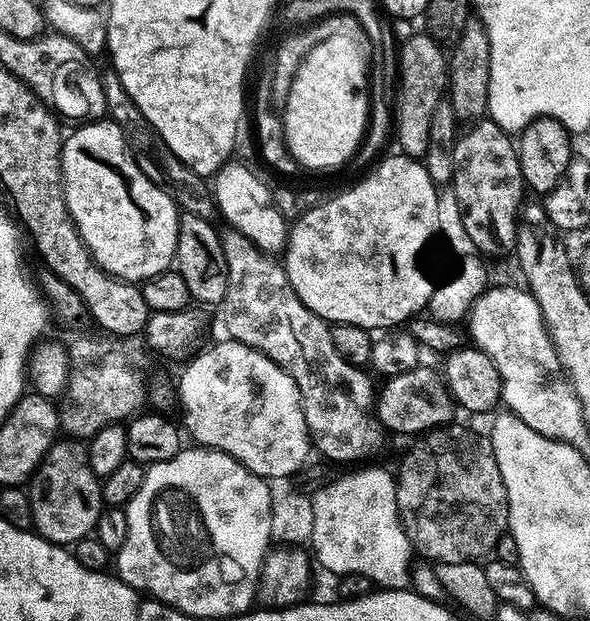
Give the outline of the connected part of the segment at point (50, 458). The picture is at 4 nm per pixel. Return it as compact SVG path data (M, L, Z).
M75 438L56 439L31 475L29 497L34 531L49 543L74 546L79 540L90 537L105 505L100 477L89 466L87 444Z

